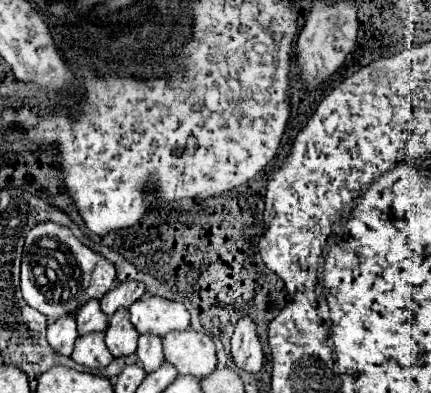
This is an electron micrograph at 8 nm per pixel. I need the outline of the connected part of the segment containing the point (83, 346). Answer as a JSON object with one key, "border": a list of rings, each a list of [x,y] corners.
{"border":[[[88,332],[86,336],[78,336],[78,340],[74,344],[72,358],[78,364],[86,366],[86,368],[102,368],[102,366],[108,366],[112,362],[112,354],[110,354],[110,350],[104,344],[104,332]]]}

